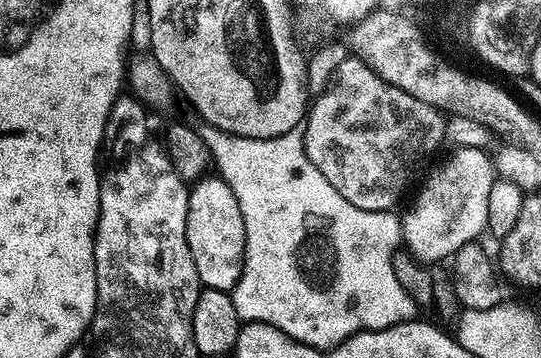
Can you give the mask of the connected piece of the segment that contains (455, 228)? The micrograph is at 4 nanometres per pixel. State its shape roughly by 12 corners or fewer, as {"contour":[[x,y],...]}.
{"contour":[[459,147],[427,177],[402,243],[438,265],[486,231],[496,174]]}

